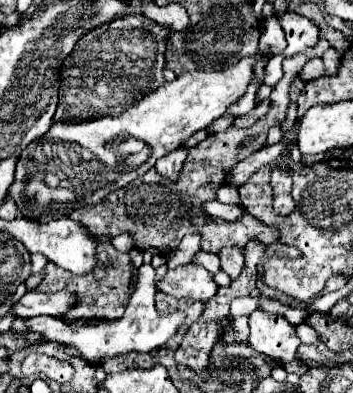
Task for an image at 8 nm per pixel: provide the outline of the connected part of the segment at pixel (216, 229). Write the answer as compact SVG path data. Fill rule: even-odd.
M320 39L313 48L295 54L291 58L285 58L283 60L283 78L273 86L273 92L269 96L271 110L257 124L253 124L247 130L229 126L225 132L209 134L203 142L199 142L199 146L191 148L179 182L171 182L171 180L159 176L155 170L149 170L145 176L137 178L129 186L119 188L117 192L109 194L107 202L99 202L97 206L83 206L79 210L73 210L73 214L69 218L73 218L75 222L81 222L85 226L85 230L89 230L89 234L93 234L93 236L117 236L121 232L131 232L135 238L135 248L139 248L143 252L149 250L151 254L161 254L161 256L171 254L179 246L181 238L185 234L193 234L193 232L199 232L203 236L201 250L207 250L207 252L219 252L223 246L245 246L249 240L261 240L261 244L279 242L279 236L281 236L279 230L263 224L261 220L257 220L251 214L243 214L239 220L227 222L221 218L207 216L201 210L201 204L205 200L215 200L215 192L227 180L227 172L229 172L231 164L235 164L235 162L243 160L245 156L249 156L251 152L259 150L261 144L265 144L267 130L285 120L285 112L289 108L287 92L289 92L291 82L297 78L297 74L301 72L305 62L312 58L322 58L329 48L331 48L331 44L325 39ZM247 136L251 138L249 144L245 144Z

